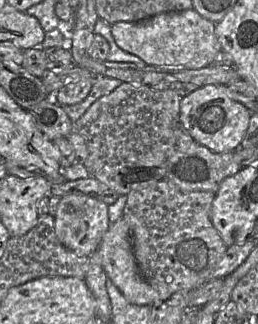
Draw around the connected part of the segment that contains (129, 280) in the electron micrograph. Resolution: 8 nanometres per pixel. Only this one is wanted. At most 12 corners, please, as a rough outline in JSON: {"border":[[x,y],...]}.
{"border":[[123,217],[97,251],[107,277],[130,303],[163,302],[143,278]]}

